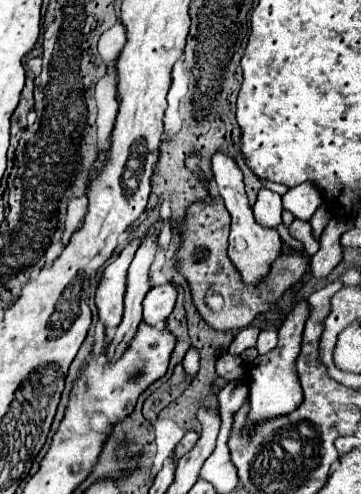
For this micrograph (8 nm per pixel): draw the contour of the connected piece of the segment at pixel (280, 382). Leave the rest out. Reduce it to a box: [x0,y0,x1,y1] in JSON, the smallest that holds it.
[246,302,308,430]

